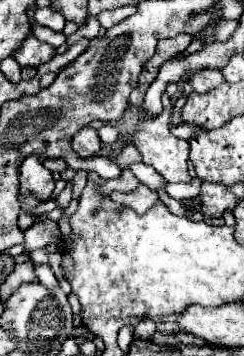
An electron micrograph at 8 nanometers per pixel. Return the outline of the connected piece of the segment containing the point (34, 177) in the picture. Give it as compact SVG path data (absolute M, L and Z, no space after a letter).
M29 155L25 157L25 161L19 167L19 181L21 181L21 193L33 193L35 197L47 201L53 187L55 187L55 179L51 175L49 169L43 167L41 159L37 155Z

